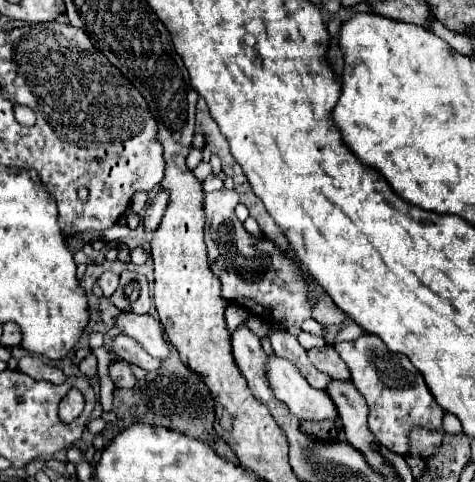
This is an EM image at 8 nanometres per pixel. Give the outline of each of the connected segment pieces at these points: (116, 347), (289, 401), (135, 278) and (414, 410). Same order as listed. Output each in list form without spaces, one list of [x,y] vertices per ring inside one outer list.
[[[119,334],[117,338],[111,340],[111,352],[121,356],[123,360],[139,366],[139,368],[145,368],[145,370],[159,370],[161,368],[161,360],[159,358],[153,358],[149,356],[133,338],[125,336],[125,334]]]
[[[271,354],[265,374],[275,398],[285,402],[299,420],[335,420],[341,424],[331,398],[323,390],[311,388],[291,360]]]
[[[121,272],[121,280],[117,290],[113,292],[113,306],[121,312],[133,312],[133,314],[147,314],[151,306],[149,296],[149,284],[143,274],[137,272]]]
[[[363,334],[353,342],[341,342],[335,346],[335,350],[349,366],[355,388],[367,400],[369,428],[373,428],[373,434],[381,446],[403,454],[409,446],[409,442],[405,442],[405,434],[409,434],[413,426],[441,428],[443,408],[435,402],[421,372],[409,362],[405,354],[389,352],[383,340],[373,334]]]

